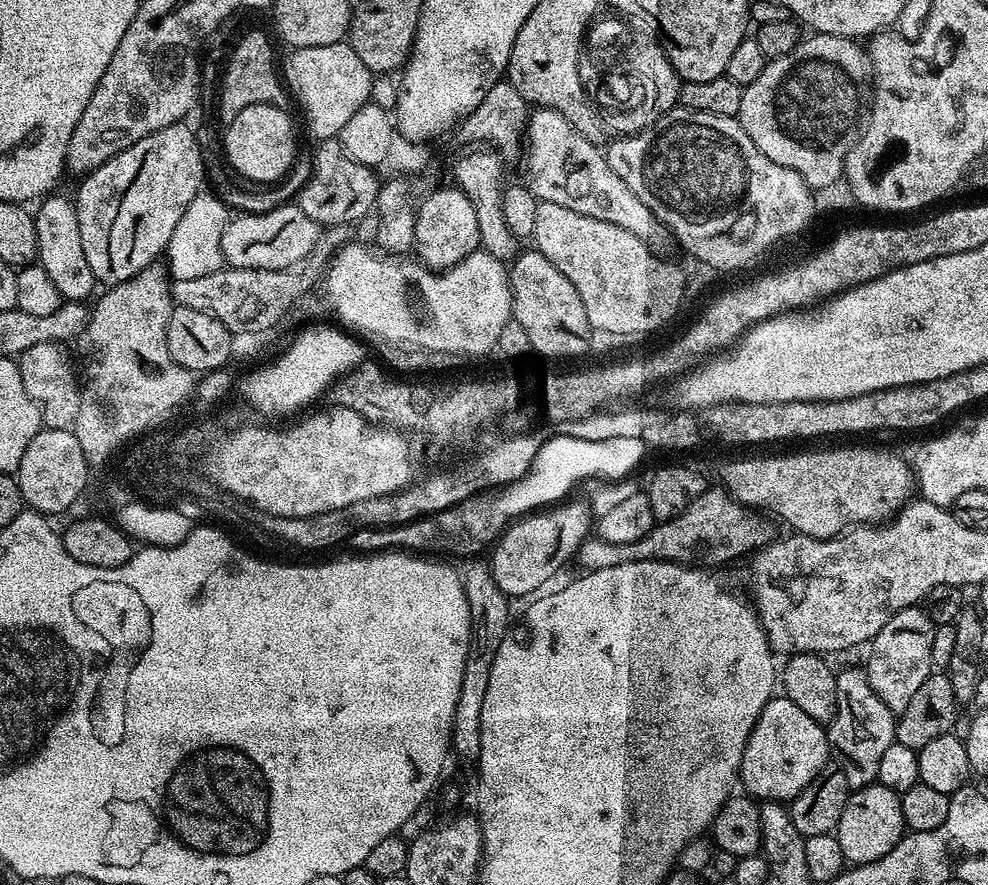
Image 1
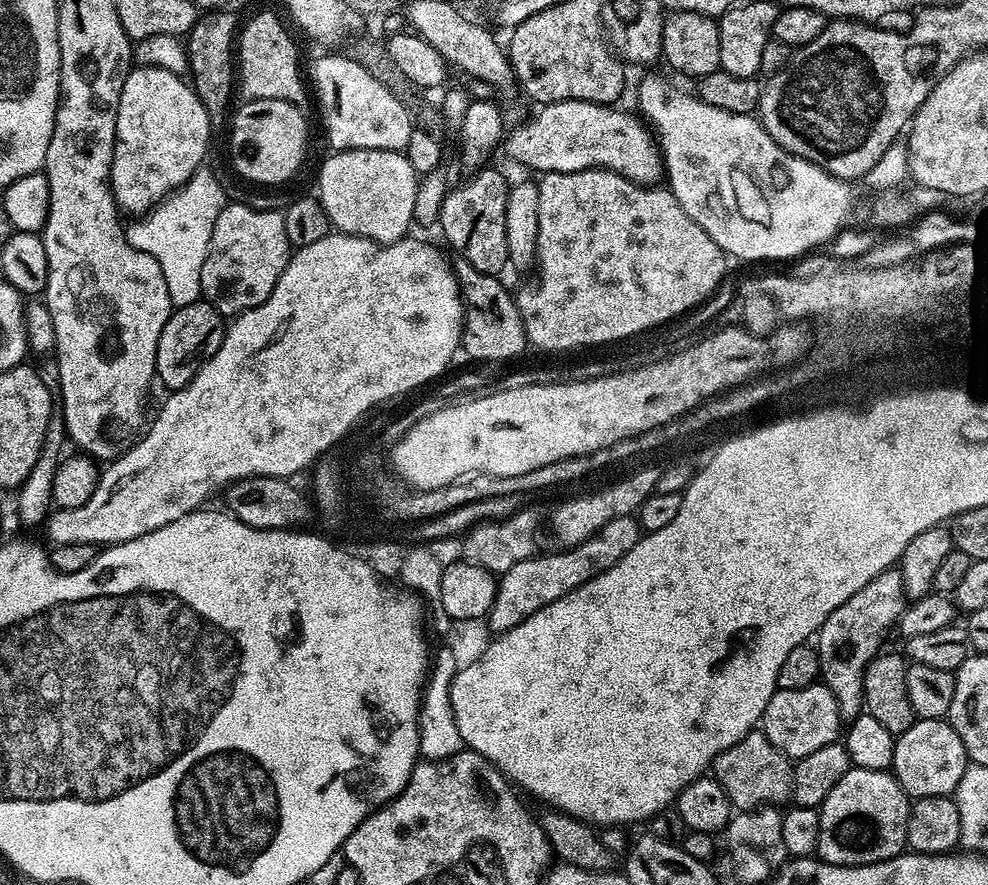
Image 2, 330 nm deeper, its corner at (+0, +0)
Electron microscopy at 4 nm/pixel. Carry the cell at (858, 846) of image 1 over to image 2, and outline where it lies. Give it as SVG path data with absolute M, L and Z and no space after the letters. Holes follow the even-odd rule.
M849 768L819 807L819 859L838 866L858 866L901 855L908 842L909 807L910 797L891 771Z

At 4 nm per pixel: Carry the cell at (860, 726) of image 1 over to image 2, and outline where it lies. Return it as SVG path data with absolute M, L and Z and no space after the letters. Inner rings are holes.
M899 567L887 568L878 578L866 582L854 598L846 598L826 622L822 622L814 647L820 656L820 680L827 684L838 702L845 721L851 722L864 708L864 675L866 666L885 647L884 635L897 627L906 607L904 579Z

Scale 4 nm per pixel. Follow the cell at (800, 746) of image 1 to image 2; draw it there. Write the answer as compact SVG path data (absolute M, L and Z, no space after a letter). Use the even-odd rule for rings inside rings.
M817 682L798 690L777 690L764 711L762 730L778 751L797 761L806 754L814 754L814 750L822 750L822 746L837 743L842 736L842 717L827 684Z

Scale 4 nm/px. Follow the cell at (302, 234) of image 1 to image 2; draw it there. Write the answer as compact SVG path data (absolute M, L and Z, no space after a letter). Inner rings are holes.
M225 203L214 234L206 262L202 262L203 299L220 311L225 318L235 318L240 313L266 302L274 290L282 270L288 265L290 245L286 238L284 213L254 210L245 204Z

